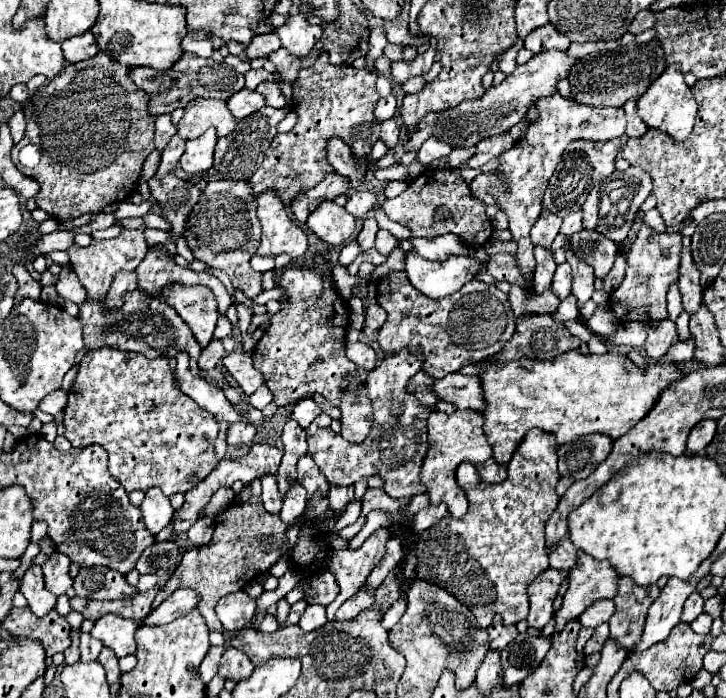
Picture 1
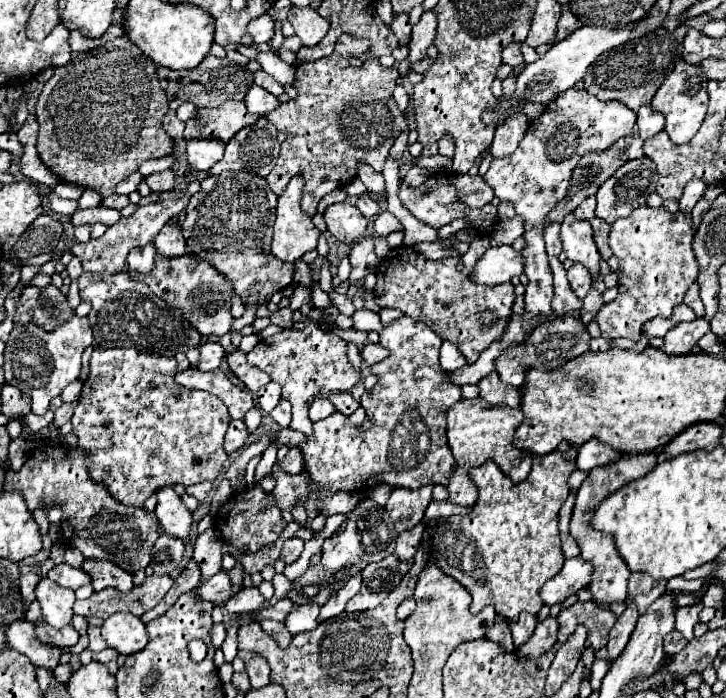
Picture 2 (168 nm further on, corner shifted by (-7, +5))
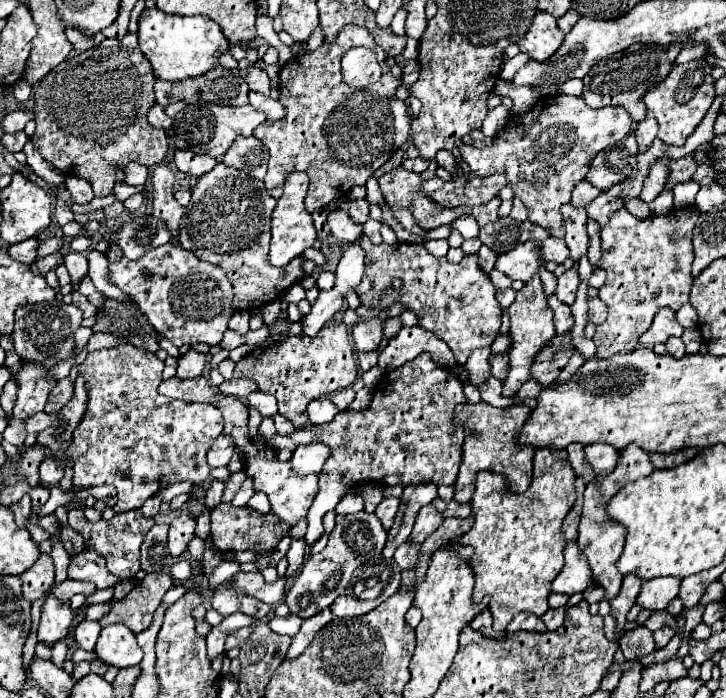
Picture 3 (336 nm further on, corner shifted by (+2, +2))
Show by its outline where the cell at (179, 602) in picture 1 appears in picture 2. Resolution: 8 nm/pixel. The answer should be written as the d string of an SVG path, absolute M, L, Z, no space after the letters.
M218 572L216 576L212 576L202 586L196 588L196 596L198 596L198 600L208 600L212 604L228 600L232 596L232 592L230 592L230 578L224 572Z

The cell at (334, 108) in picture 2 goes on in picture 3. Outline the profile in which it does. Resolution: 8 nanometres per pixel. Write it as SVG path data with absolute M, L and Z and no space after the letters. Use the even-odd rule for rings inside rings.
M345 25L333 43L289 59L279 71L279 101L287 113L283 119L265 121L253 131L269 149L267 175L263 179L267 193L279 199L285 177L293 171L303 171L311 179L307 209L313 213L331 201L343 199L351 187L365 185L409 137L411 117L407 105L395 95L401 83L403 77L393 77L387 65L387 53L359 25ZM357 45L373 49L383 67L383 77L365 89L349 87L341 75L341 57Z

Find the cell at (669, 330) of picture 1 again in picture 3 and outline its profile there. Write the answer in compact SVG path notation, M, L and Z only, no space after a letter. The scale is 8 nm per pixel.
M671 337L665 345L667 345L667 353L669 353L671 357L675 357L675 359L685 357L685 345L683 345L683 341L681 341L679 337Z

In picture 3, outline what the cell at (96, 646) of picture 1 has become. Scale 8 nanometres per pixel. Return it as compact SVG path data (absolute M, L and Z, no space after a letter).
M85 619L77 629L75 629L75 639L79 643L79 647L87 649L87 651L93 651L95 649L95 641L99 637L99 631L101 631L101 625L99 621L89 621Z

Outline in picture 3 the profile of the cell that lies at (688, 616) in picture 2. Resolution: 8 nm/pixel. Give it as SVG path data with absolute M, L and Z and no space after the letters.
M663 627L663 629L659 629L659 631L655 631L653 633L653 639L655 639L655 649L663 649L669 641L671 641L671 637L675 635L675 631L671 629L671 627Z

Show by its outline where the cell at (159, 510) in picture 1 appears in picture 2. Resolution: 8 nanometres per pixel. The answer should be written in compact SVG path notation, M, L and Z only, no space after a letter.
M160 488L156 492L156 516L166 534L176 538L186 538L192 524L192 514L182 504L180 496L172 488Z

